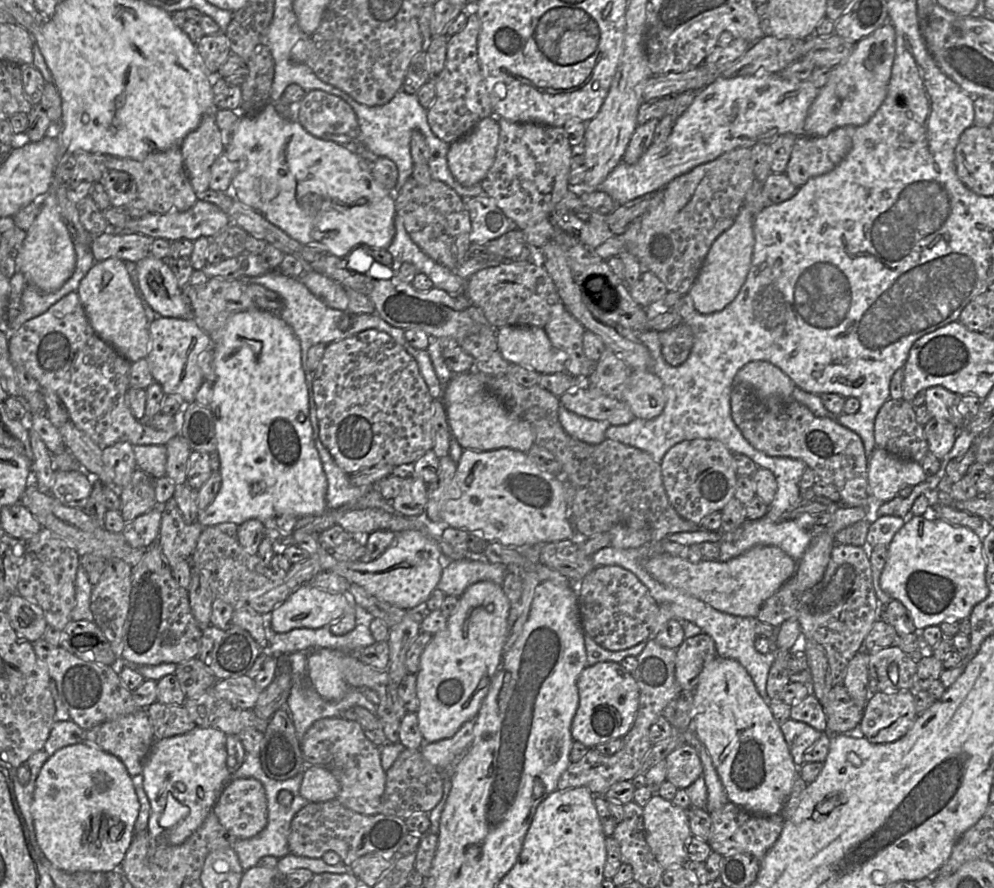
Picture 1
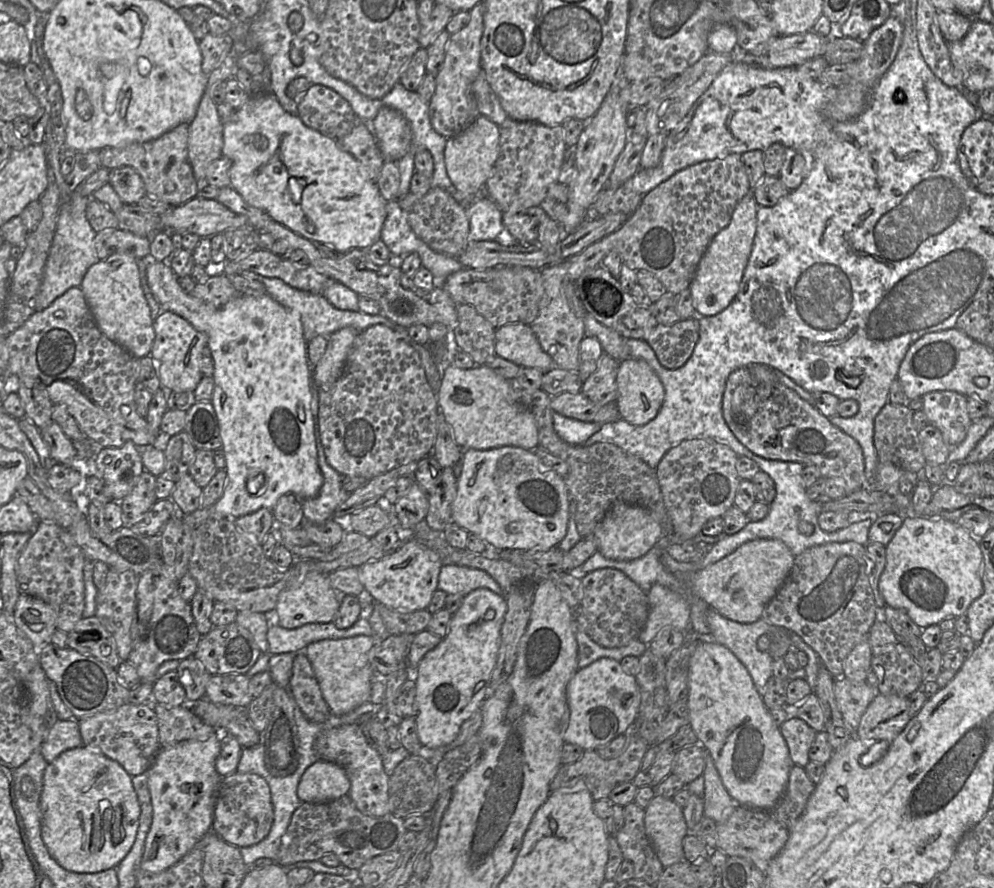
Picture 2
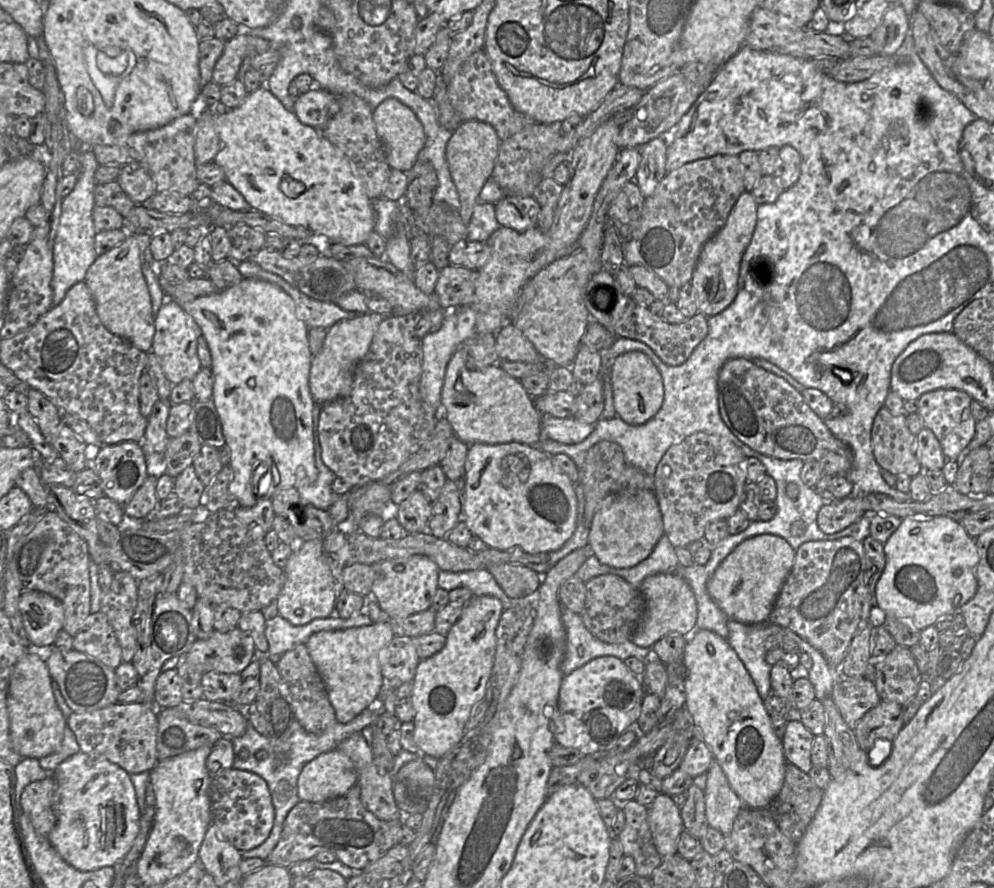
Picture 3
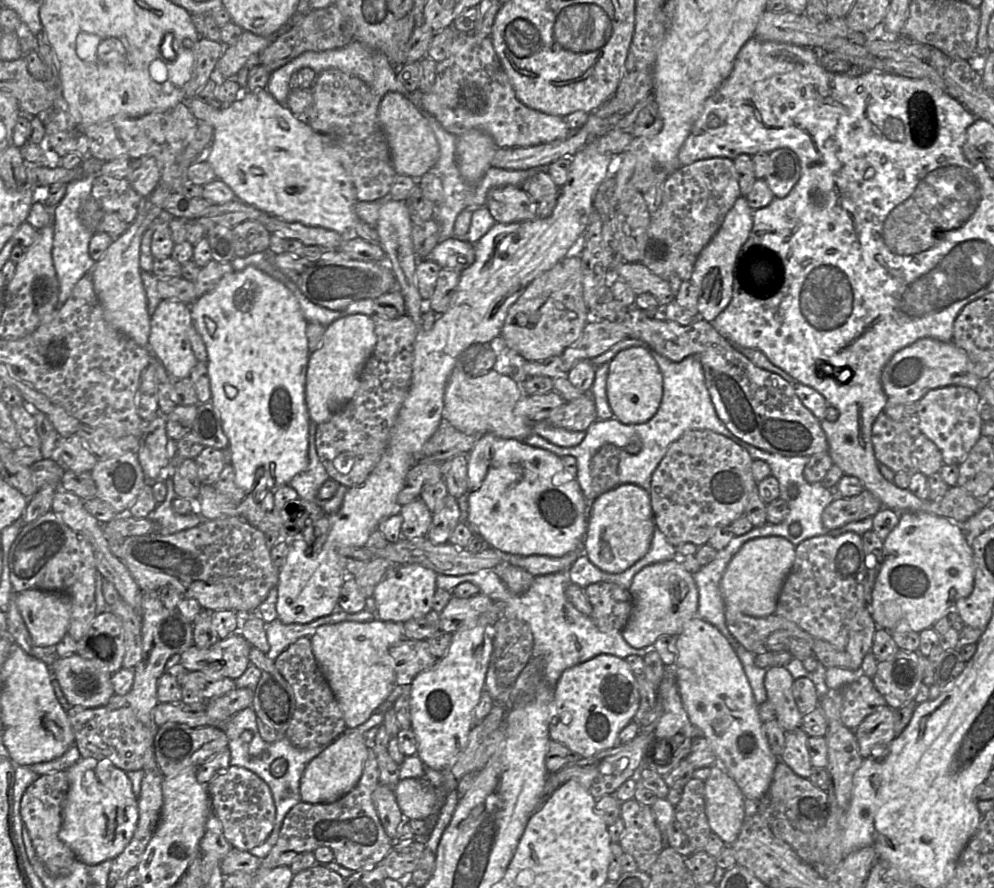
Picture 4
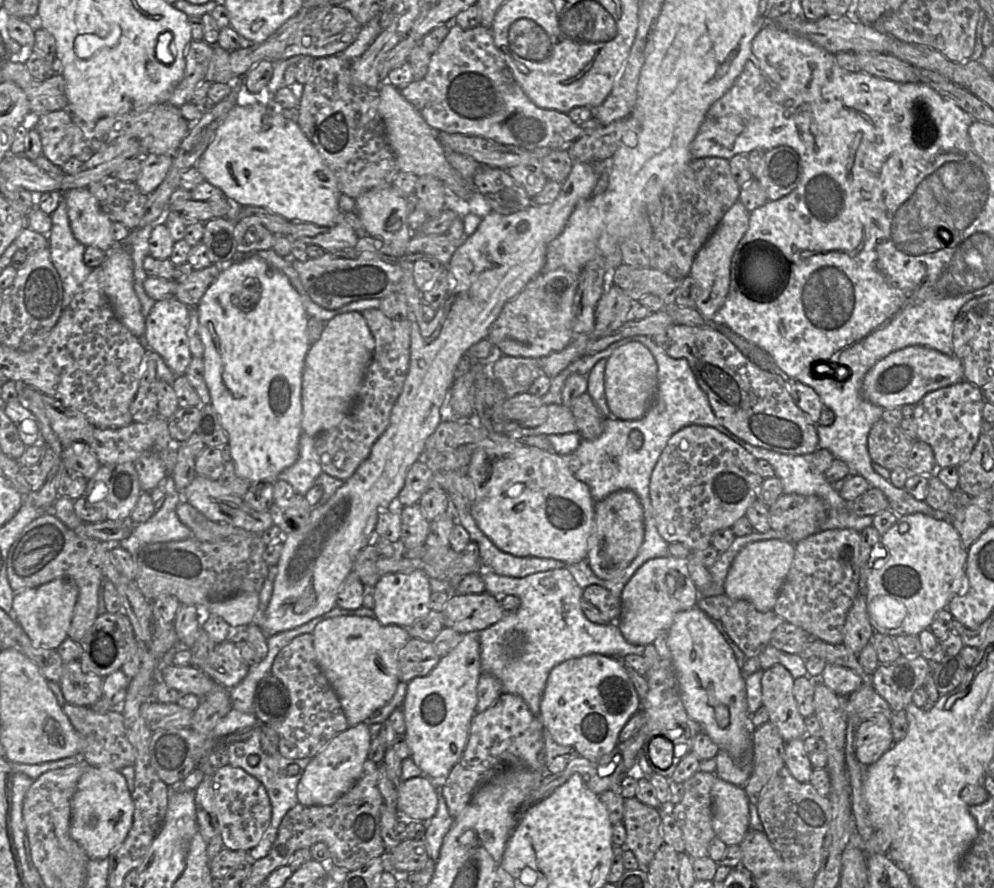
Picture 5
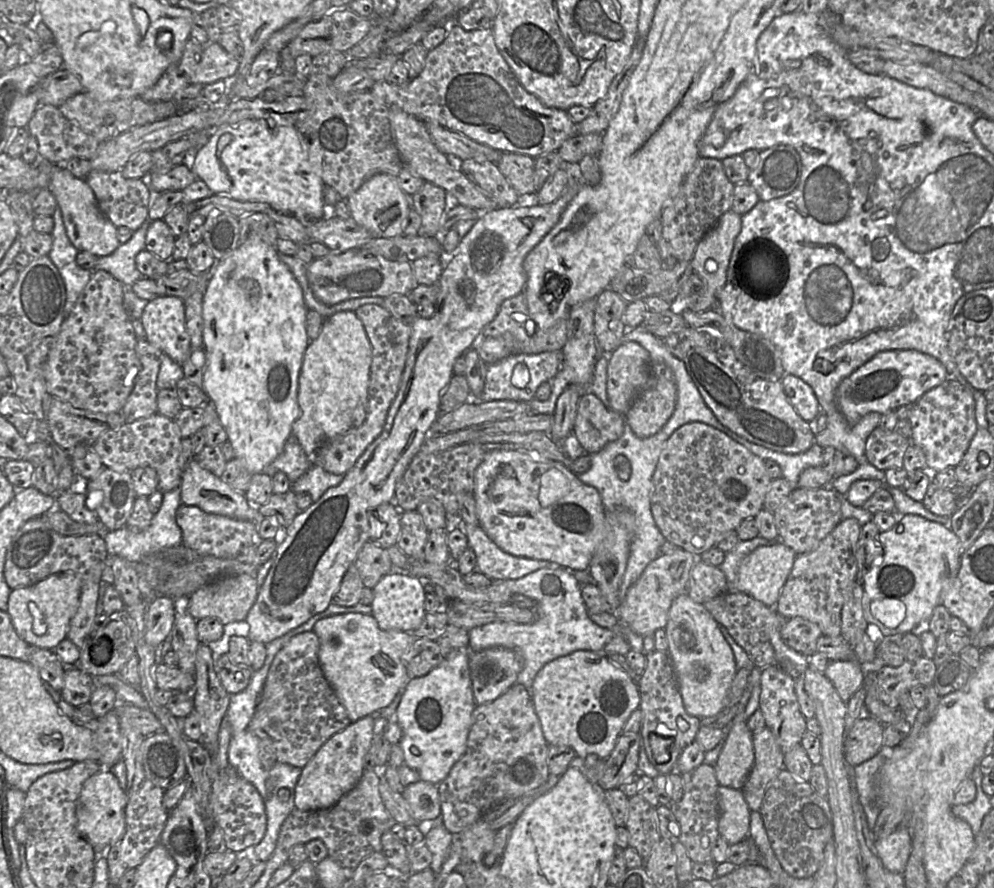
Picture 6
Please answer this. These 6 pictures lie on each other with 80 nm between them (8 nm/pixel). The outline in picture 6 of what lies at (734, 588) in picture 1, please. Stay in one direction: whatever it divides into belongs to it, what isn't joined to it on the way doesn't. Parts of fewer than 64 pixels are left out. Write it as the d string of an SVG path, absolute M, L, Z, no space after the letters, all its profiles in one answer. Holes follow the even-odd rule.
M781 541L756 548L742 561L735 590L753 597L769 608L774 608L796 555Z

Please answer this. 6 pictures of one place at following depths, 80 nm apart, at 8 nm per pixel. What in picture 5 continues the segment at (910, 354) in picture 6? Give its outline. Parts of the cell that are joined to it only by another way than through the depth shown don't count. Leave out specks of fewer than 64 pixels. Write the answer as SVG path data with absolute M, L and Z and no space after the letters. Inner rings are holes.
M909 346L879 360L865 375L863 395L884 409L916 405L926 394L965 381L964 368L957 356L949 356L925 346Z

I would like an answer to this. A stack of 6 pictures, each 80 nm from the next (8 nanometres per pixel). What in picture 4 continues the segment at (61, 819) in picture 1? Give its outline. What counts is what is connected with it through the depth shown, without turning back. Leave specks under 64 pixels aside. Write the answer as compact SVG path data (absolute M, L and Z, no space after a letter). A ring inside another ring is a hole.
M80 758L66 772L69 789L62 810L59 840L85 864L112 861L130 842L139 817L137 798L127 773L109 760L94 758Z

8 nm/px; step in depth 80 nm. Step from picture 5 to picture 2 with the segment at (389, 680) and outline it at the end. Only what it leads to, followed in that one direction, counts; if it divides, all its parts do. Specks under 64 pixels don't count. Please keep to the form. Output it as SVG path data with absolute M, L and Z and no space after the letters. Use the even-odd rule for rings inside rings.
M359 635L342 639L313 642L304 649L331 714L342 716L370 701L372 677L377 671L369 660L369 651L383 638Z

